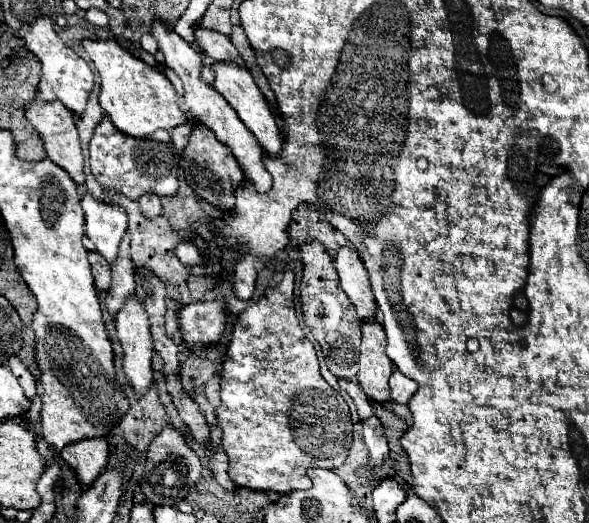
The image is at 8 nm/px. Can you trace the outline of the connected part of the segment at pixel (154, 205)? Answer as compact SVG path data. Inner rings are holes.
M141 196L139 206L147 218L155 218L161 214L161 198L159 196Z

